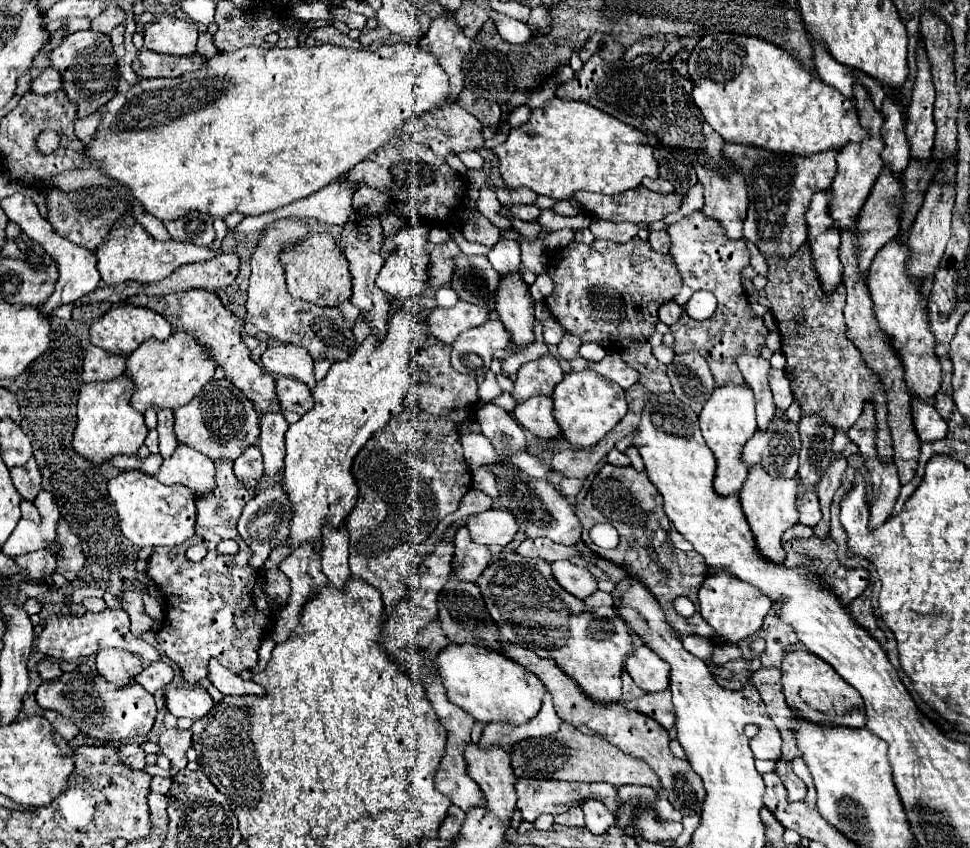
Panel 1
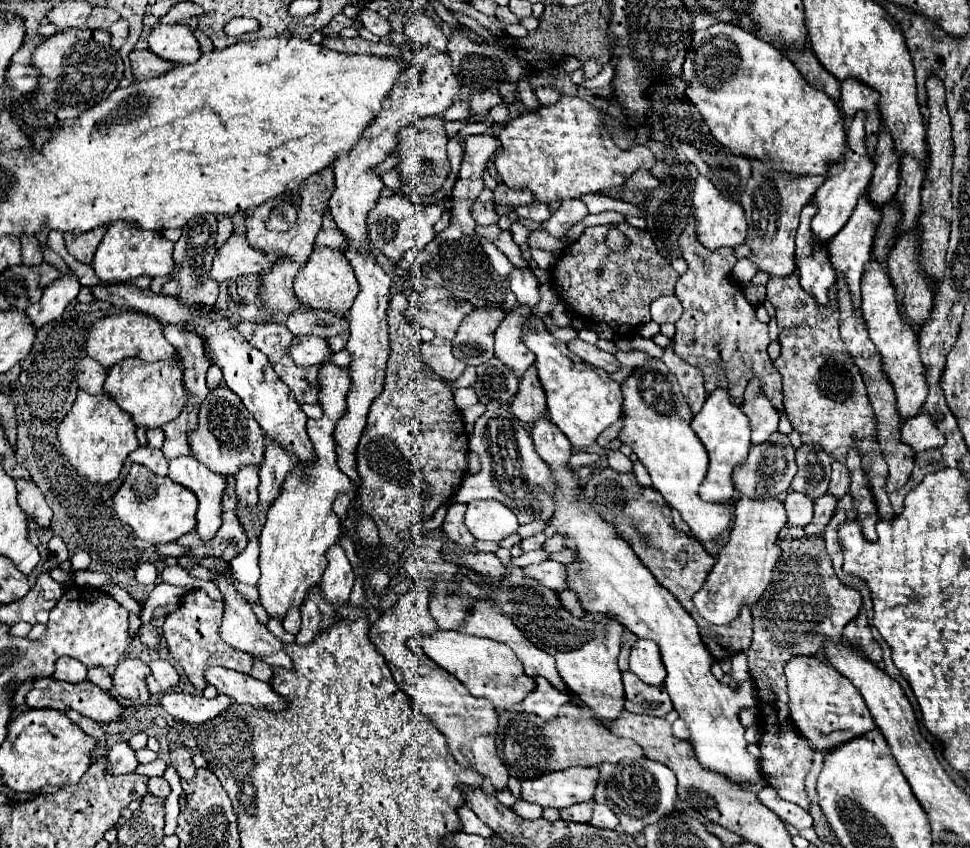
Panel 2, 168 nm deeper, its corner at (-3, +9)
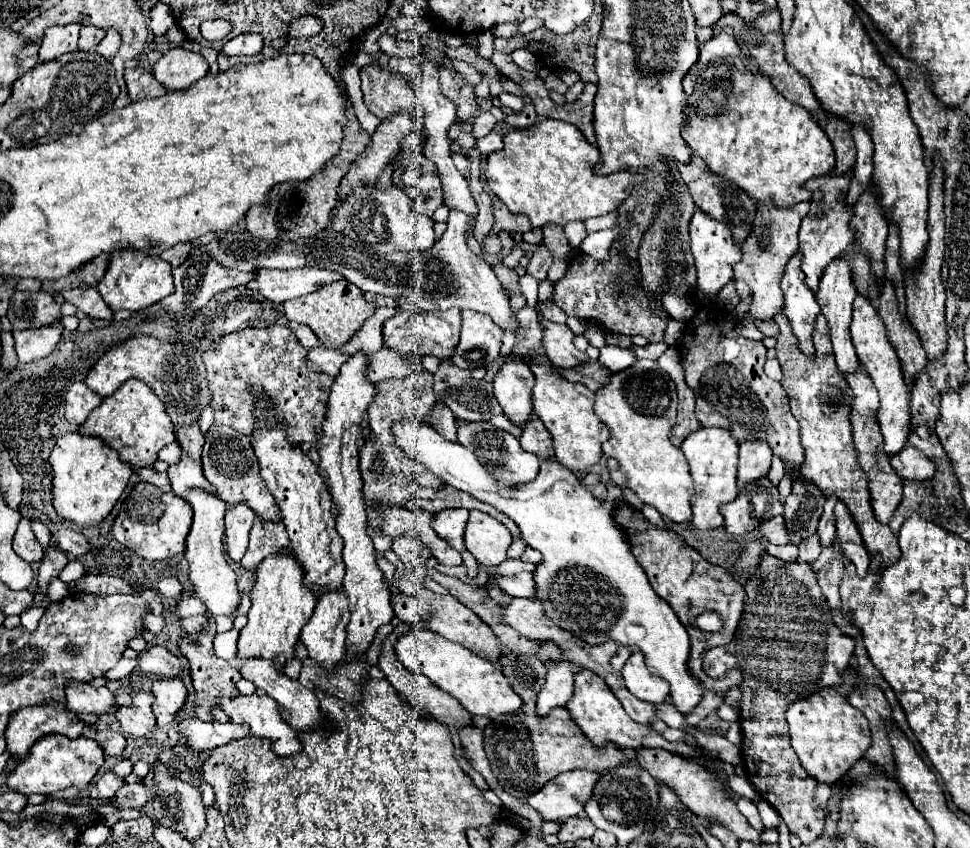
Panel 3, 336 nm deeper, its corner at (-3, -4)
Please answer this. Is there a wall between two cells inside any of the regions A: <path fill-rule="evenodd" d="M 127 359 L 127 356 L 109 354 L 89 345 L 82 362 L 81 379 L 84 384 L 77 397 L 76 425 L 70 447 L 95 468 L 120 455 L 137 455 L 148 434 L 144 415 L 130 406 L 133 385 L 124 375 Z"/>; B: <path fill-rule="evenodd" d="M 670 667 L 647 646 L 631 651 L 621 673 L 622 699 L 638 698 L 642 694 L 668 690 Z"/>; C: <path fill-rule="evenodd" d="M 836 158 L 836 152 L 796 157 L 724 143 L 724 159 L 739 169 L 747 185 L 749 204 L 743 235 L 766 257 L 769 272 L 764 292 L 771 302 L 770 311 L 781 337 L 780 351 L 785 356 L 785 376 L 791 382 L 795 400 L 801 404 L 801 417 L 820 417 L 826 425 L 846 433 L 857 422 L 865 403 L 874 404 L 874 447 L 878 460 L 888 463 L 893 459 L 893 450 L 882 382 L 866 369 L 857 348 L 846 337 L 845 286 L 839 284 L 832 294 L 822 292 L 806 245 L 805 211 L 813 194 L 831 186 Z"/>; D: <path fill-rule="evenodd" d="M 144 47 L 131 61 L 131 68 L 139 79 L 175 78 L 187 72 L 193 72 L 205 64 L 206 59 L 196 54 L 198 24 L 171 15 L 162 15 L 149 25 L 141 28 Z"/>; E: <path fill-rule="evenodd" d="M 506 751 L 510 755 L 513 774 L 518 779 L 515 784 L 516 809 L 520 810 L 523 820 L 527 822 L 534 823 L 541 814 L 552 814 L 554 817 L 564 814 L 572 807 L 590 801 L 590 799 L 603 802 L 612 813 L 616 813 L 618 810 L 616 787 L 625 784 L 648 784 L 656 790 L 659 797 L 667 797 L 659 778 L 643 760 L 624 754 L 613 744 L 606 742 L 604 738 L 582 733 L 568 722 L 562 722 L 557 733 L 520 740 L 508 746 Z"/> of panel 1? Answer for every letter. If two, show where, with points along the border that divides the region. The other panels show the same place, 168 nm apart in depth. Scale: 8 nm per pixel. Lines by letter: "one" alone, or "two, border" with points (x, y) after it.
A: two, border (123, 375), (121, 374), (109, 381), (84, 383)
B: two, border (624, 669), (634, 683), (645, 693)
C: two, border (805, 243), (786, 259), (766, 259)
D: two, border (143, 47), (153, 52), (174, 56), (188, 56), (191, 53), (195, 53)
E: two, border (518, 779), (520, 777), (531, 777), (581, 782), (605, 781), (615, 787)

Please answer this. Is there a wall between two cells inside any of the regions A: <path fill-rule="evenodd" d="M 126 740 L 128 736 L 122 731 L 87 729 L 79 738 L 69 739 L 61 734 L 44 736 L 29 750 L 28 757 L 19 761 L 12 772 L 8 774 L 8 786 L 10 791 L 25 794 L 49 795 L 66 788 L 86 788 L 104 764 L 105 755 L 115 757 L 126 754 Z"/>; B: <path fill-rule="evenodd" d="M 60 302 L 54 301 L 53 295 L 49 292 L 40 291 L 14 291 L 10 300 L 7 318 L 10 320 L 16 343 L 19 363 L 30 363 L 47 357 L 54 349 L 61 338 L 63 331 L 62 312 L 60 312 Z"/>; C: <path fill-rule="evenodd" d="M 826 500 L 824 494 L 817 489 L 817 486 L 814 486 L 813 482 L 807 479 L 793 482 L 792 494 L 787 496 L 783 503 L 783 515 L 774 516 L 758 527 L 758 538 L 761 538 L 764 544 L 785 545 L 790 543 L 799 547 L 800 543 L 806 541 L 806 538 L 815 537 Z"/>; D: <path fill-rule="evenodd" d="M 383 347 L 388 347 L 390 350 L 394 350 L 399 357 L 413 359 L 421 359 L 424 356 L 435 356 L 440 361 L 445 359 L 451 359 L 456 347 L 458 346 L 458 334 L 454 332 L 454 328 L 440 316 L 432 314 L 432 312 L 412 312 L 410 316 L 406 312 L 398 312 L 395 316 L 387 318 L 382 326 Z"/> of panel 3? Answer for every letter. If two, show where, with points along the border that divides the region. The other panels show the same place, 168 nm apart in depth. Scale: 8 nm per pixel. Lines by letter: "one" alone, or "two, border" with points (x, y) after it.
A: two, border (85, 733), (101, 747), (105, 754)
B: two, border (61, 321), (37, 326), (13, 331)
C: two, border (783, 515), (783, 522), (787, 530), (789, 542)
D: one

